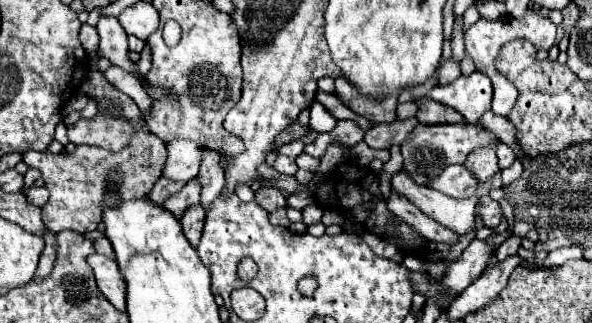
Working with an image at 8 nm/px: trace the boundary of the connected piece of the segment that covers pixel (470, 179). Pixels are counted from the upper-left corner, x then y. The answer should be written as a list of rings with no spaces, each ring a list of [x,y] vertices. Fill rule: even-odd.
[[[448,165],[438,177],[430,179],[426,185],[448,197],[464,199],[476,193],[478,181],[474,181],[474,175],[464,165]]]

